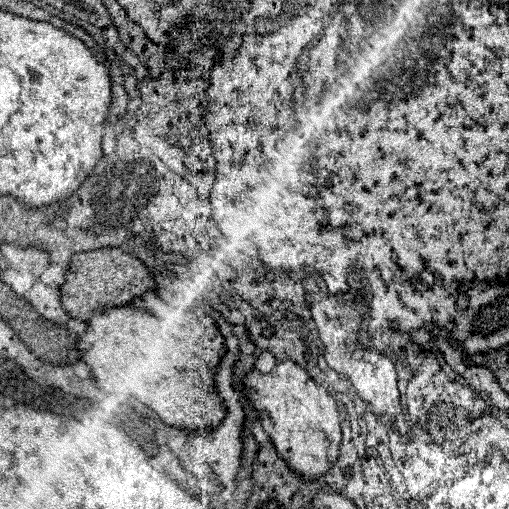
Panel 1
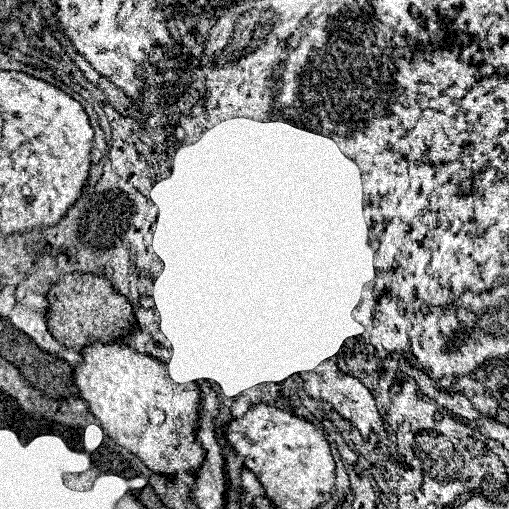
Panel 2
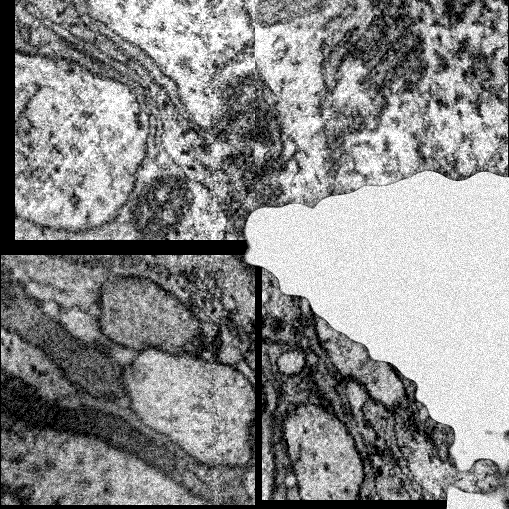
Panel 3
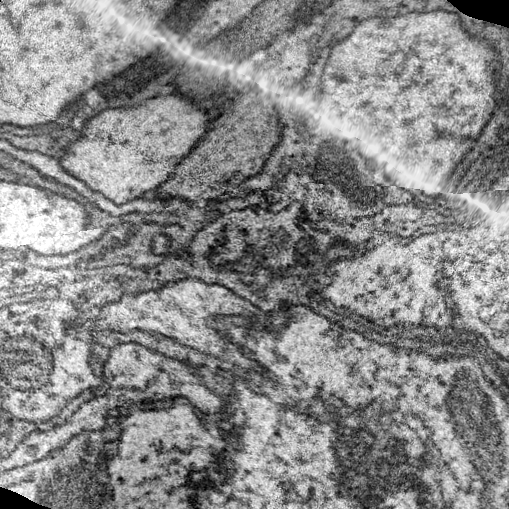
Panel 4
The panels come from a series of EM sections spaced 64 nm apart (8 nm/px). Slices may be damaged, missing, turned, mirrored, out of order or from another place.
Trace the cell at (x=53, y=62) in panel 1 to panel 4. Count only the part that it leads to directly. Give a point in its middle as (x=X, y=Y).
(x=404, y=98)

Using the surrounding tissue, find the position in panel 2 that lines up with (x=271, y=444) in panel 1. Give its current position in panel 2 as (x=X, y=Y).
(x=252, y=475)

